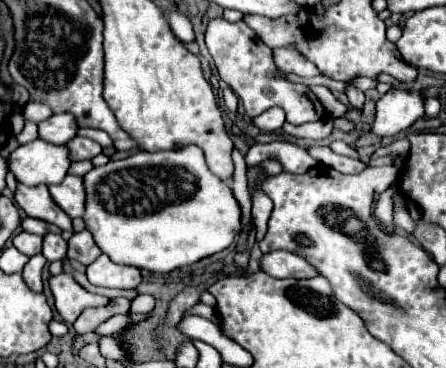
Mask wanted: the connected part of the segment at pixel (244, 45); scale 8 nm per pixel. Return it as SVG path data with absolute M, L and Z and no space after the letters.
M212 19L206 29L206 45L214 59L219 78L232 87L236 97L240 97L248 117L256 117L270 107L282 107L288 123L296 119L292 121L292 125L324 119L326 111L318 97L306 85L292 83L284 77L284 73L274 63L272 49L264 45L244 21L230 23L226 19Z

